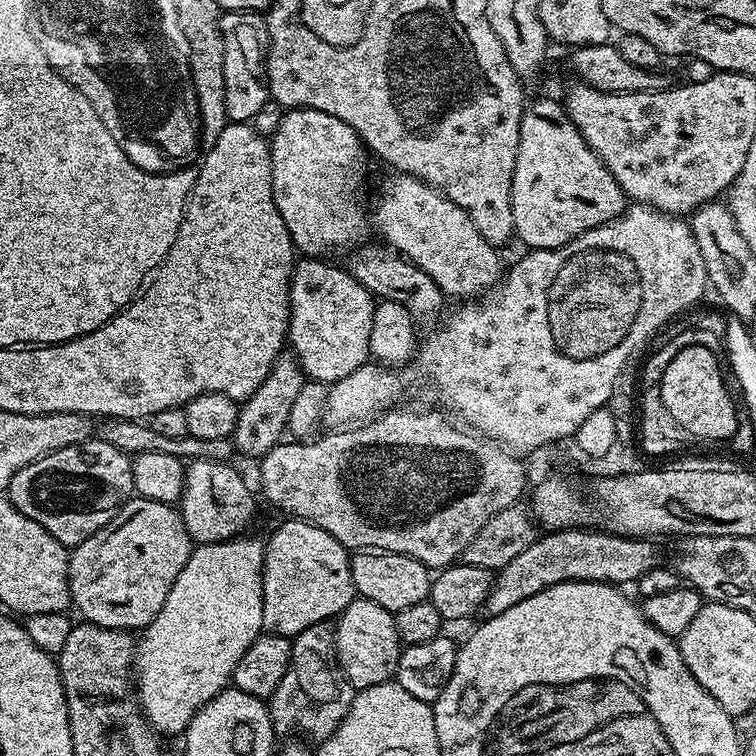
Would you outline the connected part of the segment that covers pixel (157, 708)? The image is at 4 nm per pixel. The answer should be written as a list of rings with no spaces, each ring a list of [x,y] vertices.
[[[248,538],[218,540],[214,544],[202,544],[193,547],[190,558],[186,562],[182,574],[178,574],[178,578],[174,582],[174,586],[170,590],[170,594],[166,598],[162,610],[158,610],[158,614],[149,622],[148,627],[143,629],[141,636],[144,637],[142,637],[141,640],[139,637],[138,643],[136,644],[134,672],[138,677],[138,699],[140,701],[140,709],[143,710],[144,716],[148,719],[149,724],[156,729],[157,733],[163,734],[165,737],[167,737],[166,735],[179,737],[184,729],[188,727],[188,723],[196,717],[196,711],[202,705],[210,703],[219,692],[223,692],[225,688],[229,687],[234,666],[238,666],[238,658],[242,658],[242,654],[246,654],[246,650],[255,642],[256,637],[261,635],[263,626],[263,560],[265,541],[263,539],[244,539]]]

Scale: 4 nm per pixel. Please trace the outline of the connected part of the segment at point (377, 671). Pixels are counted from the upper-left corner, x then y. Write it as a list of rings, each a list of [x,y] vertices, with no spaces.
[[[363,598],[352,600],[350,606],[346,606],[346,610],[340,613],[335,621],[334,635],[336,658],[353,689],[386,684],[395,677],[402,651],[396,629],[396,617],[382,606],[378,606],[378,602]]]

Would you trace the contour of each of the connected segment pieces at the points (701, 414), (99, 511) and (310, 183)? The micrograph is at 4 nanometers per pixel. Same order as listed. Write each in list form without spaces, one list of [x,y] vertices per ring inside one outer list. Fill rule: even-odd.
[[[688,344],[665,366],[658,381],[662,402],[666,402],[666,410],[670,410],[675,420],[683,428],[690,430],[690,434],[697,441],[731,441],[742,423],[741,417],[736,417],[737,401],[730,398],[726,382],[722,382],[721,363],[721,357],[716,357],[706,345]]]
[[[93,438],[84,444],[51,452],[46,458],[18,470],[18,474],[14,474],[10,482],[6,495],[19,512],[26,514],[26,518],[38,522],[38,526],[42,526],[50,535],[58,538],[58,542],[62,542],[65,548],[71,550],[86,542],[86,538],[108,527],[113,518],[120,513],[122,505],[127,500],[133,499],[132,461],[133,457],[118,450],[118,446],[110,446],[110,442]]]
[[[293,108],[283,113],[270,147],[274,206],[286,222],[295,251],[308,258],[328,258],[331,252],[355,249],[368,228],[370,232],[366,212],[364,216],[355,200],[364,180],[366,157],[360,135],[322,110]]]

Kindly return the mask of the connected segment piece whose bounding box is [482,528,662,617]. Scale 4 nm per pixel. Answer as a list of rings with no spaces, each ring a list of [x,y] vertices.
[[[557,528],[545,531],[537,535],[535,542],[526,546],[522,554],[506,562],[506,566],[495,573],[492,589],[482,609],[483,615],[497,616],[510,610],[510,606],[518,606],[518,602],[526,602],[526,598],[534,598],[534,594],[550,586],[571,580],[631,585],[640,580],[646,570],[661,567],[660,552],[652,544],[655,543],[648,538],[615,536],[613,532],[595,528]]]

